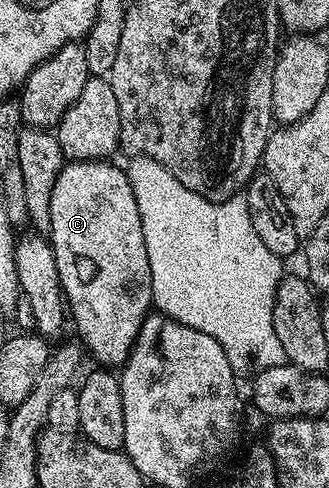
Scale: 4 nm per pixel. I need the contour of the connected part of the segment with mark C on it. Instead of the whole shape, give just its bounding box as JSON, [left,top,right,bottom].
[49,160,153,367]

